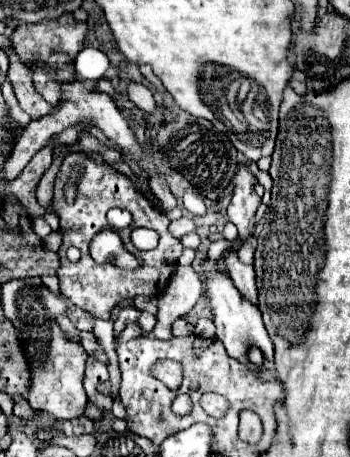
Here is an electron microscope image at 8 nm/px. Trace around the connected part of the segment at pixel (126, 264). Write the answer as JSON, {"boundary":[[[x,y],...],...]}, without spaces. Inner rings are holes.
{"boundary":[[[103,230],[90,242],[90,255],[96,263],[105,263],[113,258],[116,266],[122,269],[136,269],[142,265],[142,259],[130,254],[123,246],[119,235]]]}

